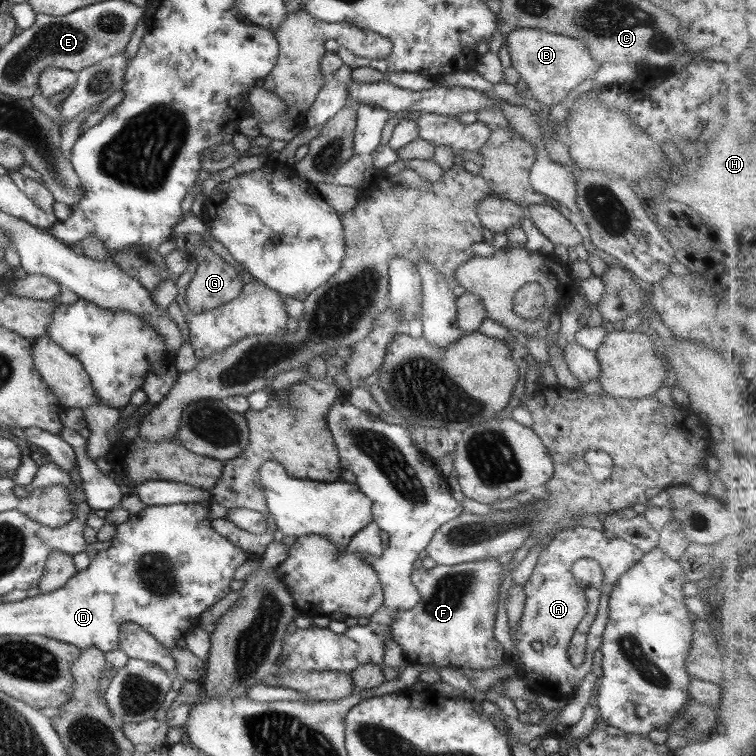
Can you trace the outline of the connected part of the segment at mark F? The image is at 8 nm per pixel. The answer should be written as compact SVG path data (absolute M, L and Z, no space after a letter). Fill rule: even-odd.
M495 557L462 562L453 566L435 565L433 568L413 569L410 581L417 589L418 599L409 610L398 610L389 627L393 642L401 648L409 664L426 664L441 668L462 668L487 670L503 664L503 648L493 638L493 620L499 598L499 586L502 581L503 565Z

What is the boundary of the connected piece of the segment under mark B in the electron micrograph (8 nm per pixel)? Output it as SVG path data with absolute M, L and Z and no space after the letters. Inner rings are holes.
M521 28L505 34L510 65L519 73L526 84L529 96L534 97L548 109L557 102L564 103L573 86L581 84L585 76L598 66L591 58L588 48L577 39L561 33L547 33L537 28Z

